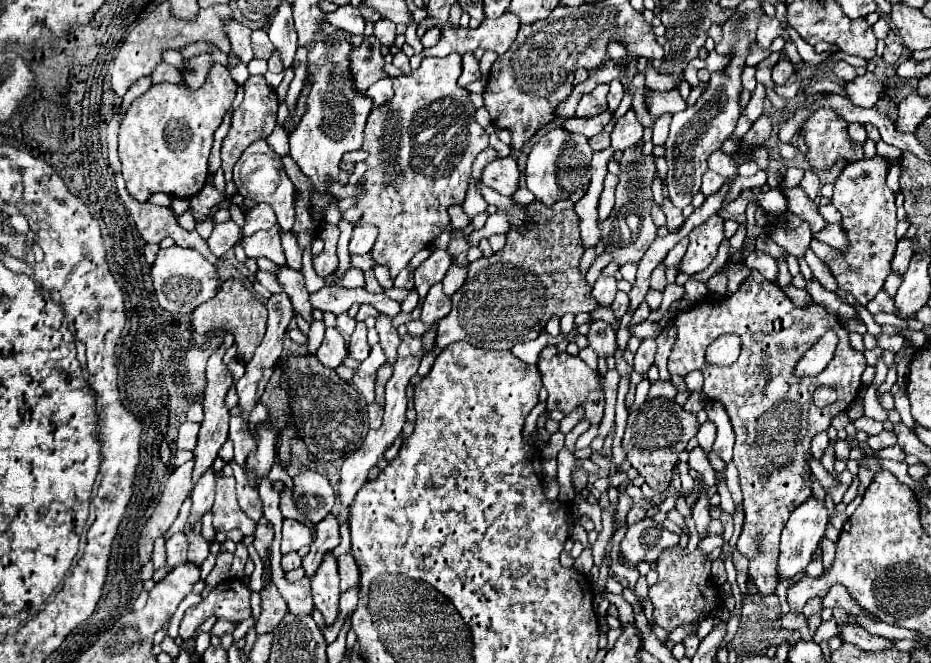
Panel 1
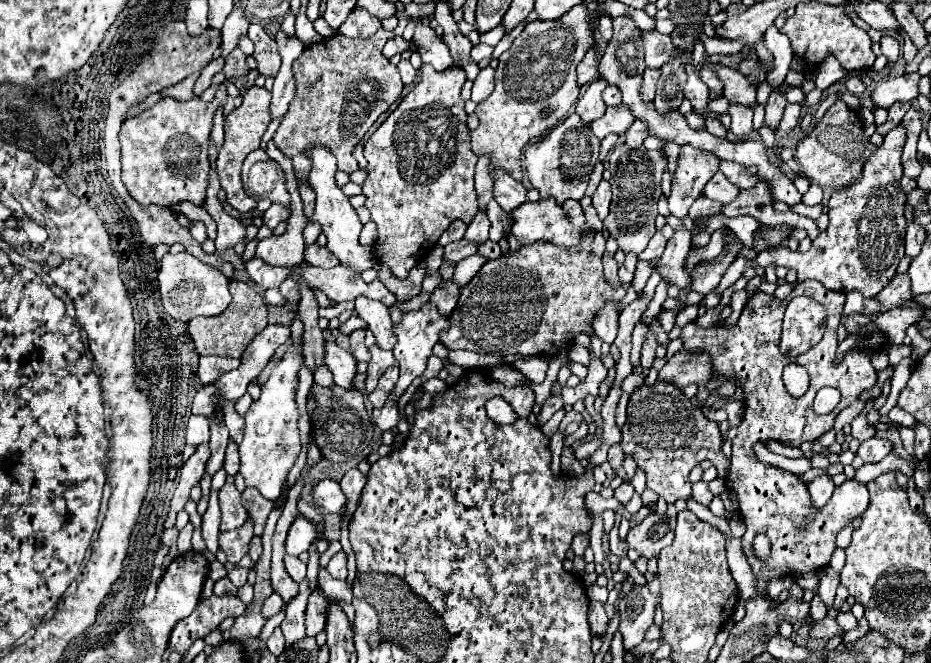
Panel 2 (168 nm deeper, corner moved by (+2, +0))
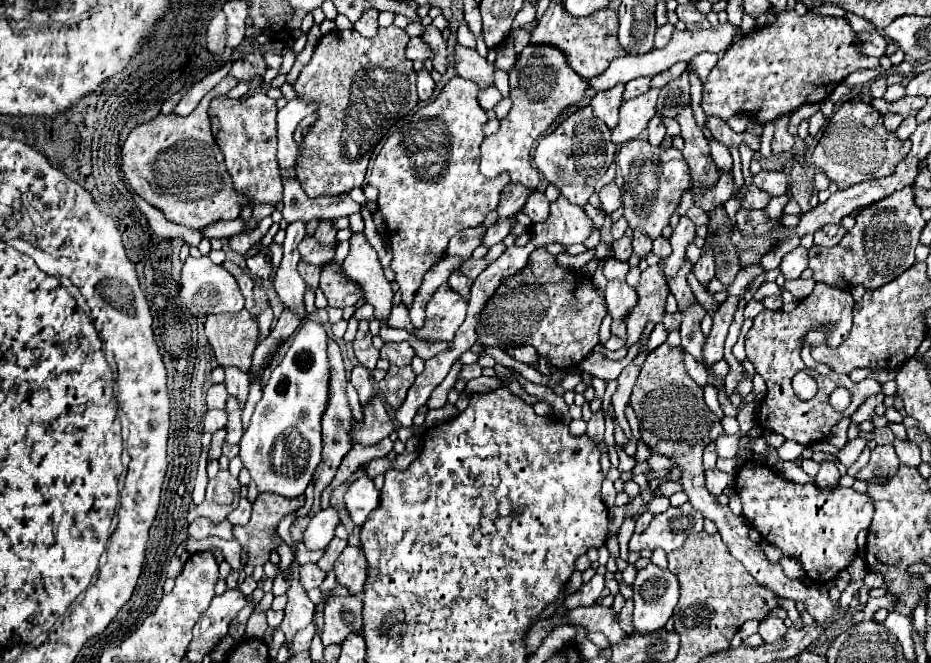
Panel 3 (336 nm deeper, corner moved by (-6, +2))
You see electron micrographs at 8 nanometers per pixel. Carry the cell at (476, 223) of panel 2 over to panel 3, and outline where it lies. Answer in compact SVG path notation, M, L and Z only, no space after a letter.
M510 183L500 195L500 205L496 209L498 217L504 219L504 217L510 217L510 215L516 215L524 207L524 203L526 203L530 193L532 193L532 189L516 185L516 183Z

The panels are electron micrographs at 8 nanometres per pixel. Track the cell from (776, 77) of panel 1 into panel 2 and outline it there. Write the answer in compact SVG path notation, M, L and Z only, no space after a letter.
M778 87L772 89L770 99L768 99L768 105L766 105L766 119L764 119L764 123L770 125L772 129L776 129L778 127L778 121L782 119L782 111L784 111L786 103L788 103L786 101L786 95Z

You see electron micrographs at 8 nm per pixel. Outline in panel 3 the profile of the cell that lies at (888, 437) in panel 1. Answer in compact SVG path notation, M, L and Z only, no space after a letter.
M882 445L872 449L872 457L866 467L862 467L856 475L856 479L862 479L866 483L886 483L892 475L898 471L898 457L894 453L892 445Z

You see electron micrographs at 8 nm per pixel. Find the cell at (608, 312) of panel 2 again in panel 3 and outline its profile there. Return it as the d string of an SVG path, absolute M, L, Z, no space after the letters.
M608 281L606 285L606 305L612 319L624 319L626 311L638 303L636 291L624 281Z

